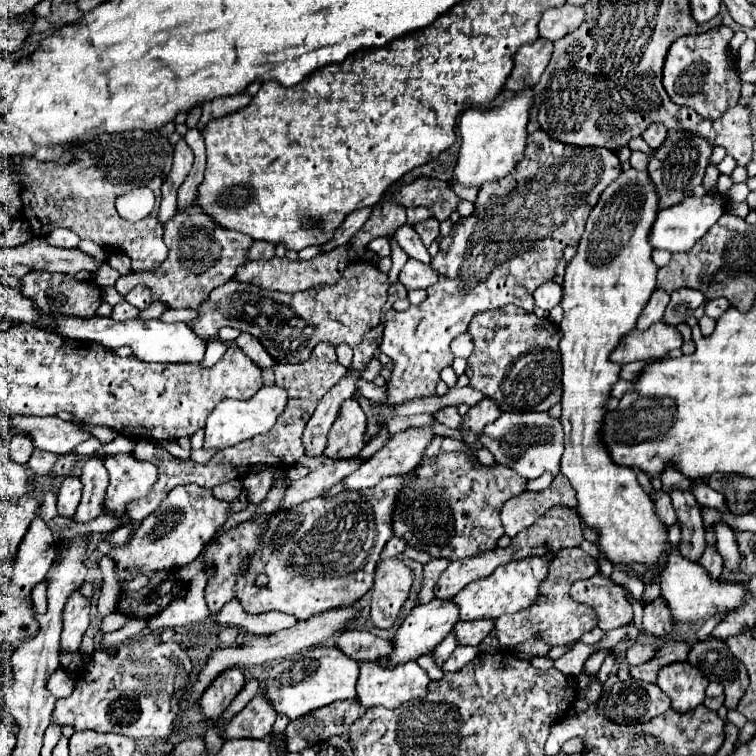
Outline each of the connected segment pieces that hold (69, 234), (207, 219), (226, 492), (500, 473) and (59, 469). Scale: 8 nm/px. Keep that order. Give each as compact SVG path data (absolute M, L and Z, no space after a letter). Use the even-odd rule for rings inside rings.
M56 228L50 232L50 236L46 238L50 246L58 246L58 248L76 248L80 242L80 236L68 228Z
M196 196L188 208L176 212L164 224L164 242L170 254L160 270L130 272L122 276L120 282L116 282L116 290L122 296L126 296L134 286L142 284L154 292L154 300L162 300L170 308L200 308L216 286L232 280L238 266L248 262L248 250L254 244L254 238L242 232L232 232L214 222L212 216L202 210Z
M231 482L223 483L213 488L213 494L219 500L228 500L229 502L234 501L241 493L241 489L232 486Z
M442 452L438 458L430 460L424 458L424 464L418 470L418 482L412 486L404 486L400 492L400 500L396 504L394 514L394 536L404 538L410 546L420 548L434 558L466 558L476 556L486 550L496 548L496 540L504 534L504 528L500 526L500 508L502 504L516 496L526 492L528 480L516 474L508 466L484 466L474 456L468 454L456 454L456 452Z
M66 454L52 468L52 476L68 476L70 470L72 470L72 466L74 466L74 454Z

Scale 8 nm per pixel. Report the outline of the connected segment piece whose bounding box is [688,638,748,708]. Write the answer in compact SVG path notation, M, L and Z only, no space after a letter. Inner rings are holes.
M716 638L696 642L688 654L688 662L700 668L708 680L720 682L726 688L726 708L736 708L748 688L748 672L726 642Z

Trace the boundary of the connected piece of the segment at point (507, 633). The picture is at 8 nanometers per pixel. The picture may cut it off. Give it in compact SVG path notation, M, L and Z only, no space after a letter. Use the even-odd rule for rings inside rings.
M582 548L558 550L550 564L550 572L548 572L548 578L544 580L538 602L534 602L528 610L520 610L520 614L510 614L510 616L496 620L498 642L502 646L516 646L516 644L530 640L534 634L542 632L544 642L548 642L550 646L556 646L556 644L568 644L572 640L578 640L584 632L590 632L592 628L596 628L598 618L596 618L594 608L570 598L570 586L578 580L578 576L590 578L596 572L598 570L596 570L594 560Z

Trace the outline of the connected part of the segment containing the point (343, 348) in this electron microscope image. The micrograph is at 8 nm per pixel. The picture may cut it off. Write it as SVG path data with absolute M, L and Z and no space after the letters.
M340 344L336 346L337 360L342 366L350 366L352 364L352 348L347 344Z

